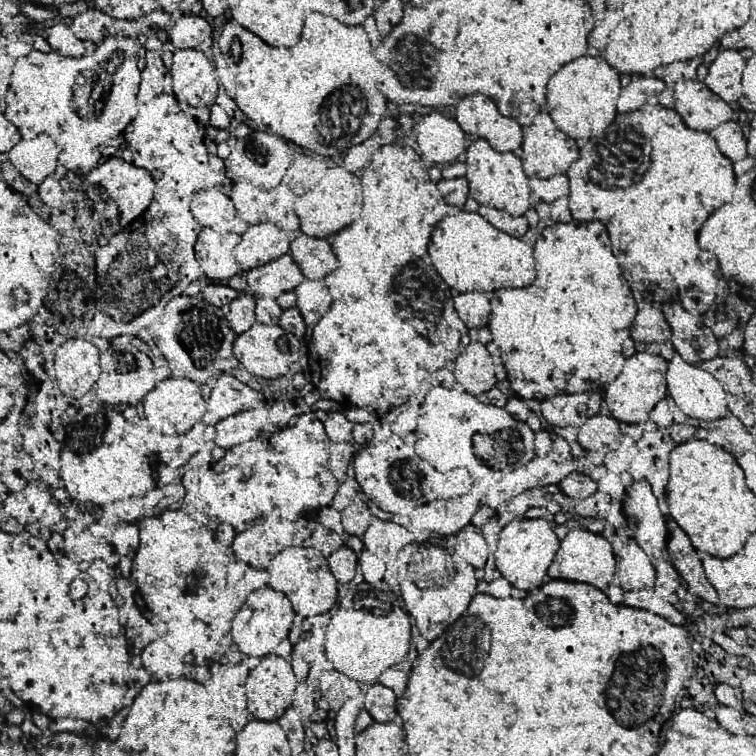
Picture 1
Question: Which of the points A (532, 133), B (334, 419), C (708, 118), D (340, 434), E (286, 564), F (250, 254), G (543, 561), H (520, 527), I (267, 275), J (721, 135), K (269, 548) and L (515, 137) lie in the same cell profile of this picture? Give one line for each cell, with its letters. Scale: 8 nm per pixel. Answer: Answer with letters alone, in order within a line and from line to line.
A
B D
C
E
F
G H
I
J
K
L

